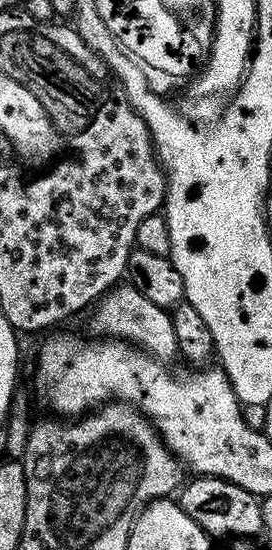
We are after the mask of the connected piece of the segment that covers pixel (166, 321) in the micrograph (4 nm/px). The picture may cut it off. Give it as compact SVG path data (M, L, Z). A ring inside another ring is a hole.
M132 285L114 287L96 304L93 313L93 331L97 334L94 336L104 337L109 341L120 341L137 349L144 349L150 356L161 361L178 358L174 316L164 308L151 305L136 287Z

